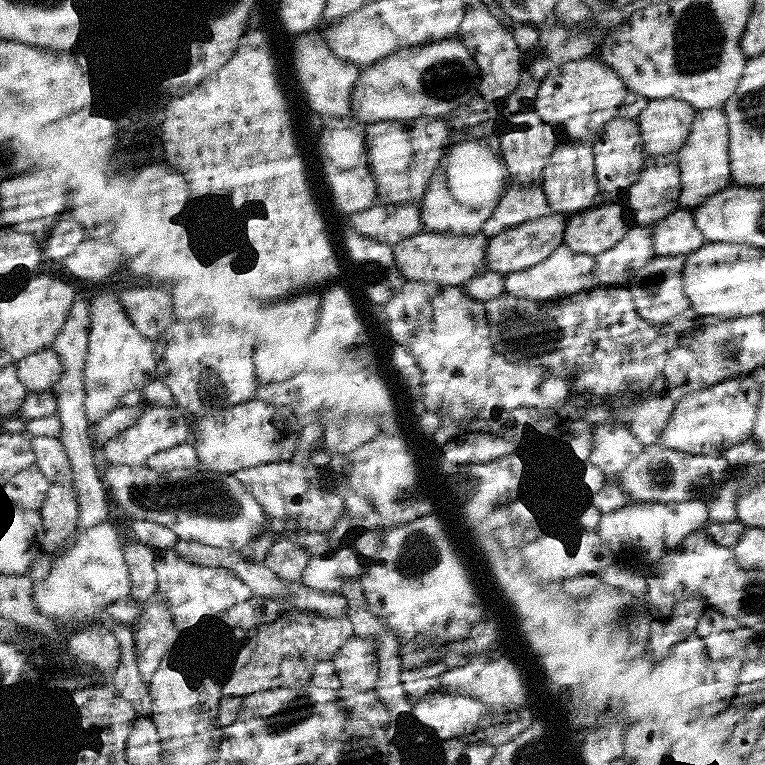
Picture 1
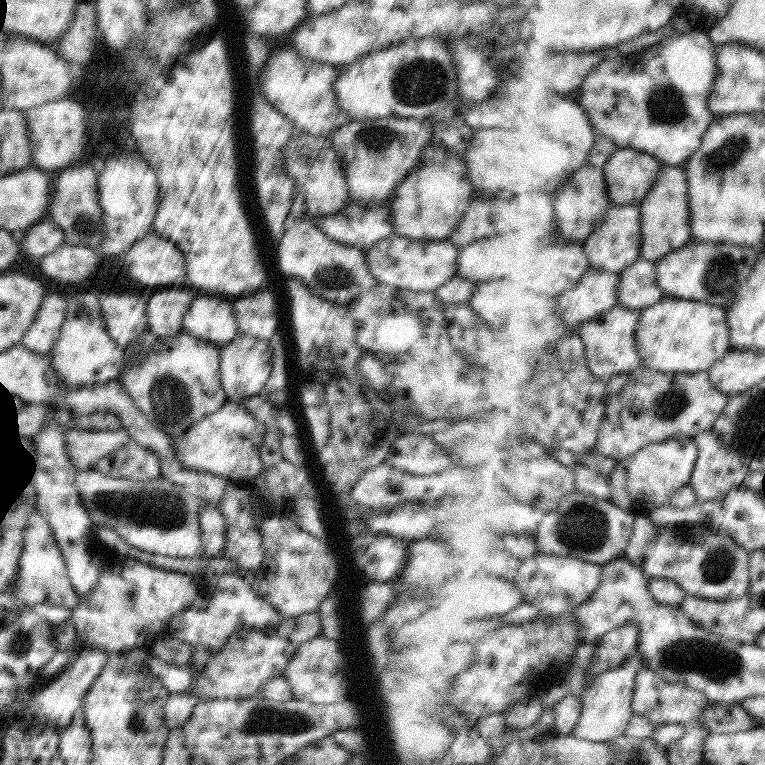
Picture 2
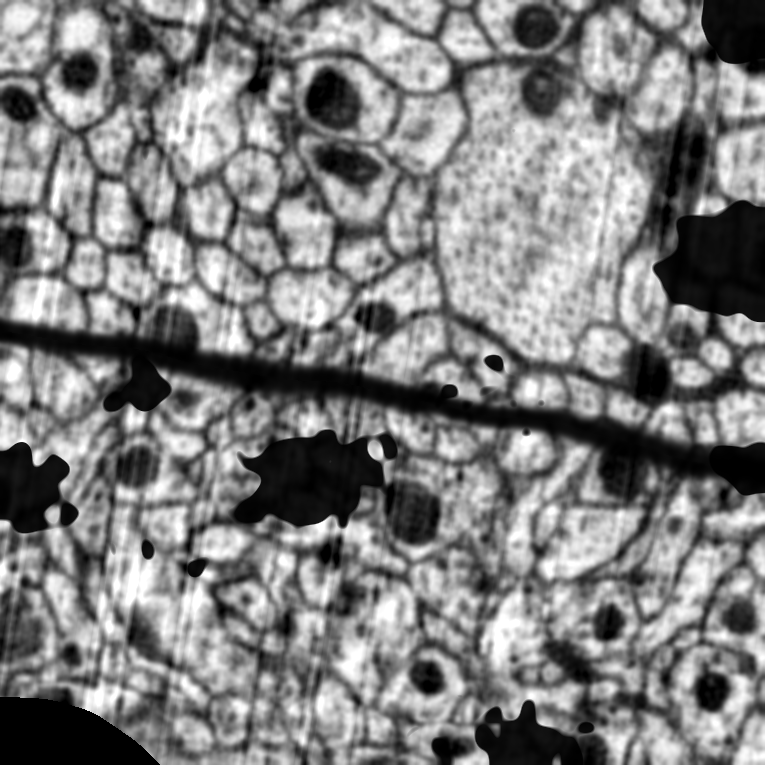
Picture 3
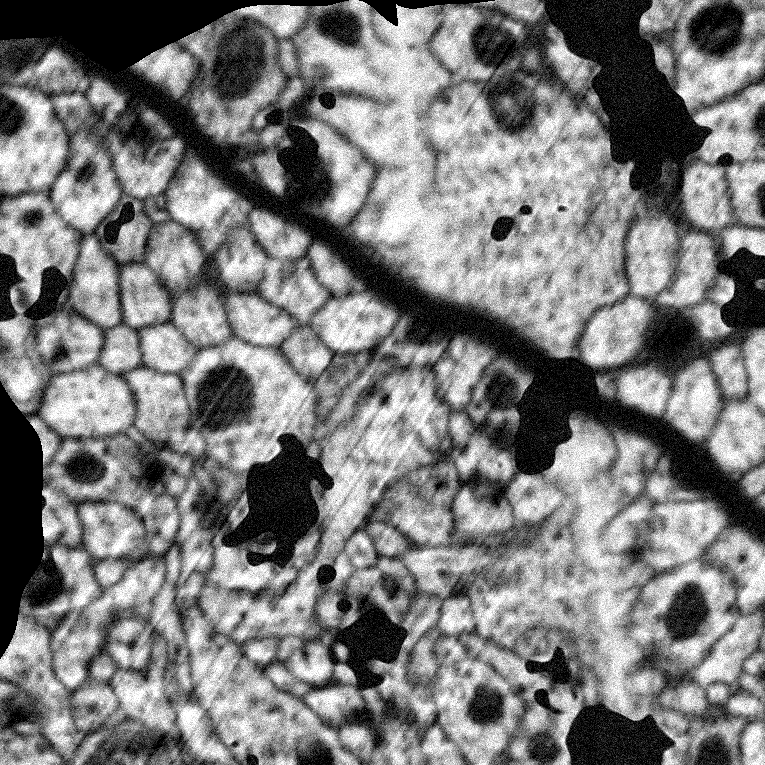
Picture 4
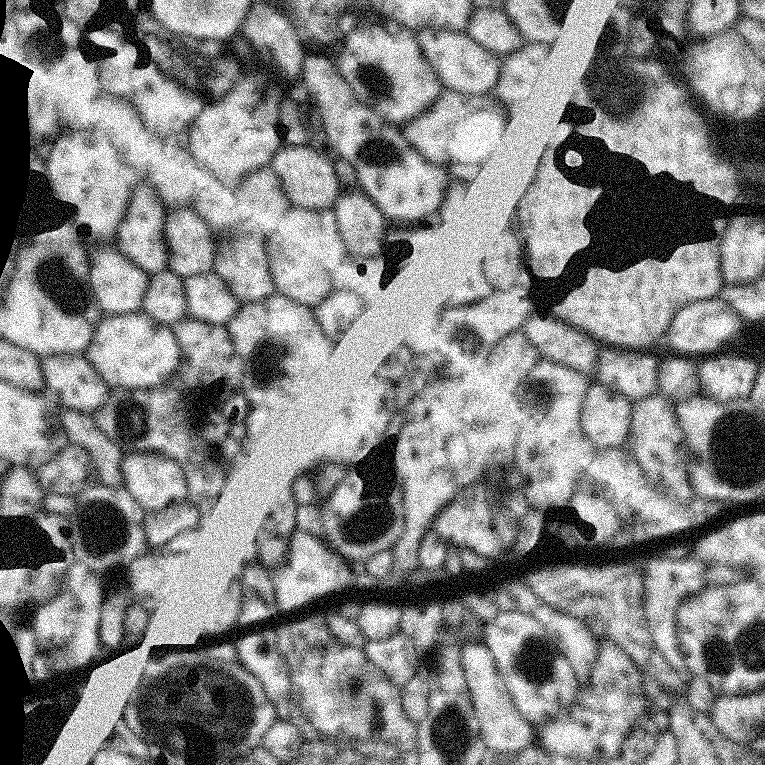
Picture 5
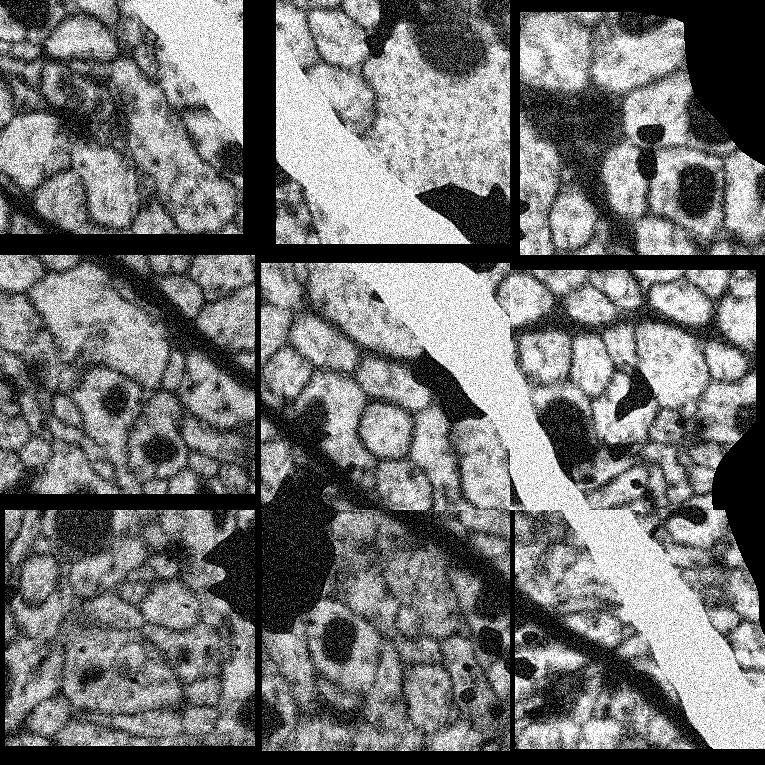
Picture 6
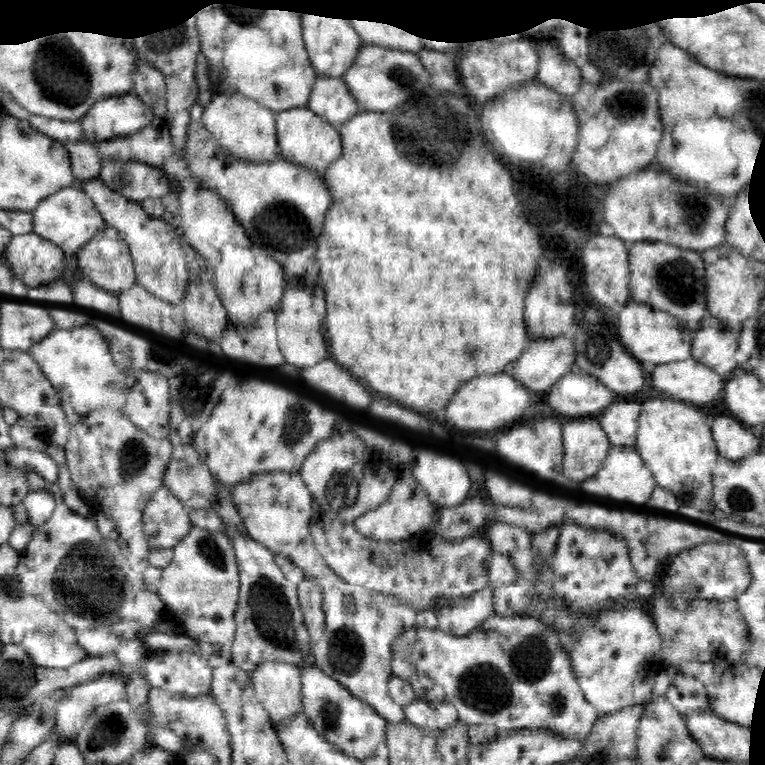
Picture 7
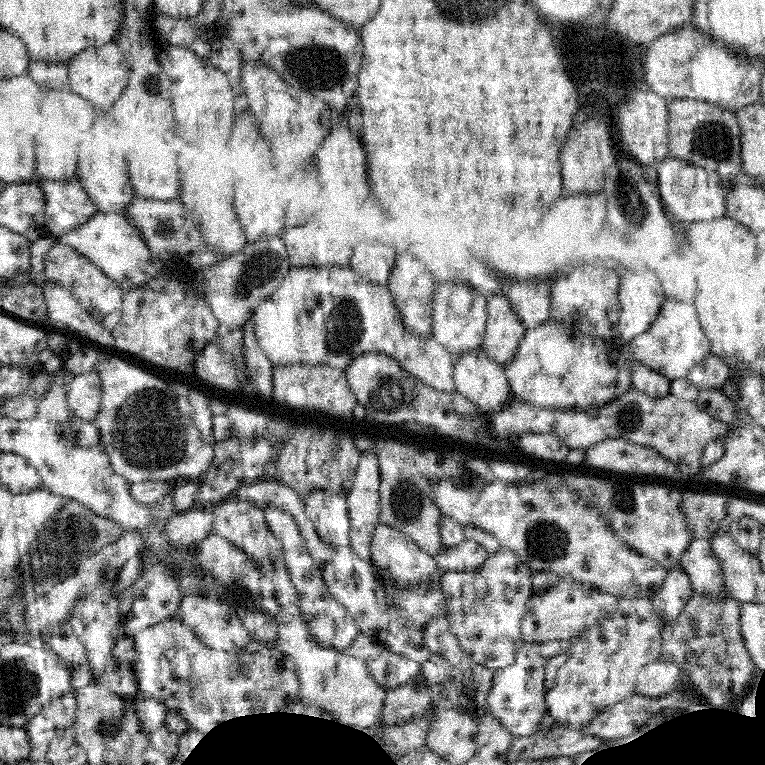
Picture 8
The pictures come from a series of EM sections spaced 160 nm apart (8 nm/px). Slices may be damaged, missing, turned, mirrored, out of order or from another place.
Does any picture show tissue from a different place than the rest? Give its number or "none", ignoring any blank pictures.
none

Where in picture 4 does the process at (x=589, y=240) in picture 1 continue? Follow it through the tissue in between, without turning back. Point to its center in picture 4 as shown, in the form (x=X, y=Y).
(x=201, y=316)

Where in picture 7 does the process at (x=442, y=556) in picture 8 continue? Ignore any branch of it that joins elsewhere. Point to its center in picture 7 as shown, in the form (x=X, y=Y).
(x=429, y=715)

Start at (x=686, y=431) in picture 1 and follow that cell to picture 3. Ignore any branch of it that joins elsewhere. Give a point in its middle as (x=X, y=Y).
(x=56, y=383)

